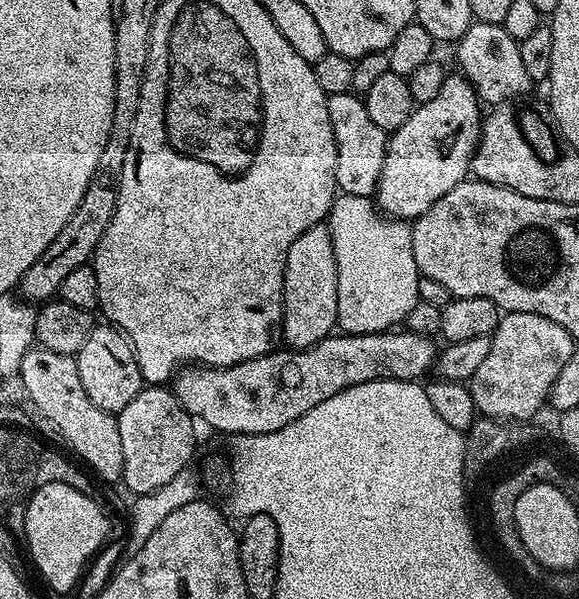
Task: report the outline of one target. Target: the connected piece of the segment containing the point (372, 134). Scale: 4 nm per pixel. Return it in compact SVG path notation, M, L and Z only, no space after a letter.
M351 91L327 96L327 108L337 149L336 188L344 195L374 196L379 186L381 165L385 165L388 132L369 121L362 98Z

